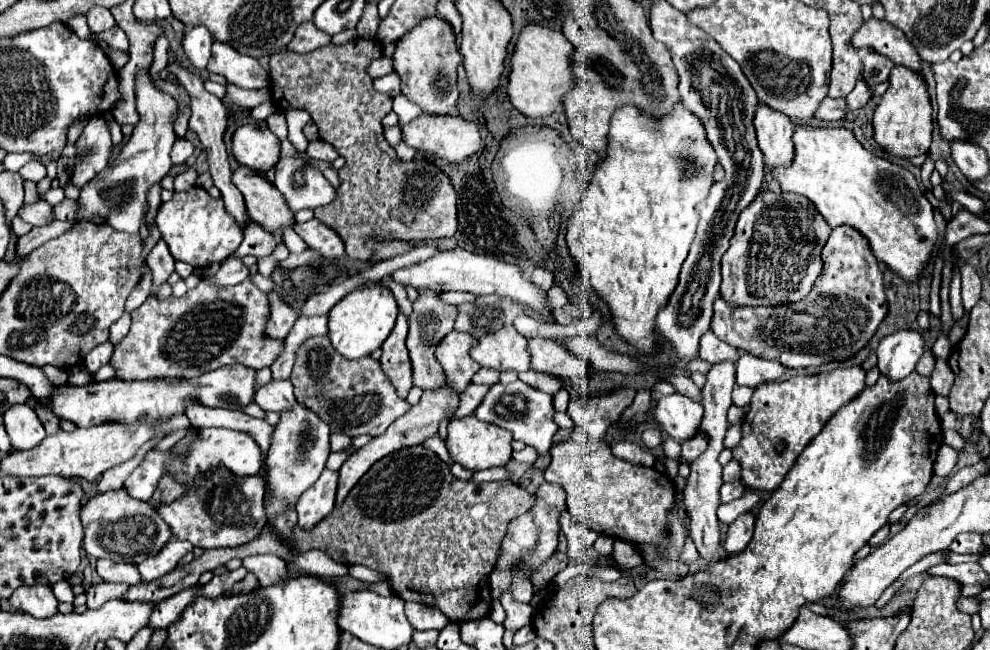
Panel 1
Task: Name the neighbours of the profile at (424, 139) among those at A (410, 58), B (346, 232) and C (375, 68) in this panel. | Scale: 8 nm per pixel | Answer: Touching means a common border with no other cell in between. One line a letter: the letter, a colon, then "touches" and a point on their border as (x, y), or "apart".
A: touches (438, 114)
B: touches (426, 156)
C: apart

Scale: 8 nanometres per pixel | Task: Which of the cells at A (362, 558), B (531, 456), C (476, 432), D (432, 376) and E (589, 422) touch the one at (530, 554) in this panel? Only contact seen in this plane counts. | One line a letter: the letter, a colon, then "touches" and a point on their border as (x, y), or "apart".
A: touches (506, 531)
B: apart
C: apart
D: apart
E: touches (562, 488)

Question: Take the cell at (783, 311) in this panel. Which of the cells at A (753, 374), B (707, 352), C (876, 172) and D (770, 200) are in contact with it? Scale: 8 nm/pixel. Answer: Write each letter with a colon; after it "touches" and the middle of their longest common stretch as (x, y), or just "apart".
A: touches (766, 358)
B: touches (724, 341)
C: touches (865, 237)
D: touches (791, 302)

